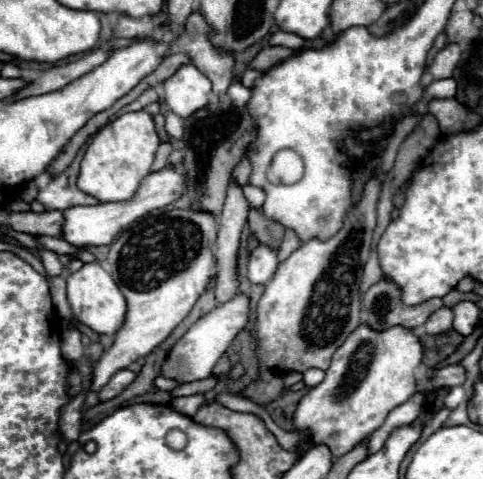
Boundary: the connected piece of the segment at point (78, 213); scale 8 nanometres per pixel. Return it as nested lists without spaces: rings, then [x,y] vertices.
[[[168,165],[166,169],[162,169],[160,173],[150,173],[148,177],[144,177],[144,181],[140,183],[138,191],[134,193],[132,199],[128,201],[114,201],[114,203],[98,203],[94,207],[68,207],[64,209],[64,223],[62,223],[62,239],[68,241],[74,247],[90,247],[90,245],[108,245],[116,239],[116,235],[128,227],[130,223],[134,223],[134,219],[144,217],[150,211],[162,209],[170,203],[174,203],[182,191],[184,191],[184,179],[180,173],[176,173],[176,169],[172,165]]]

